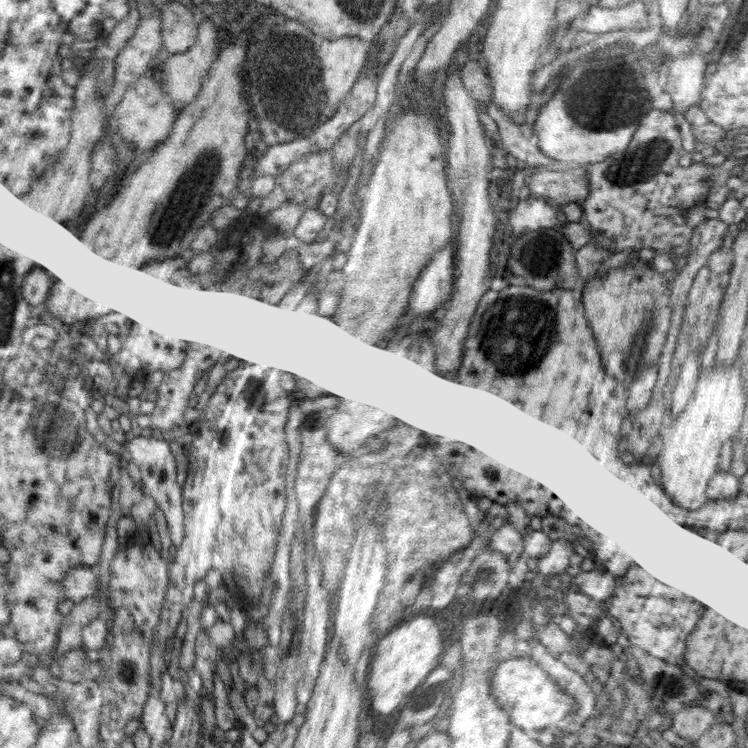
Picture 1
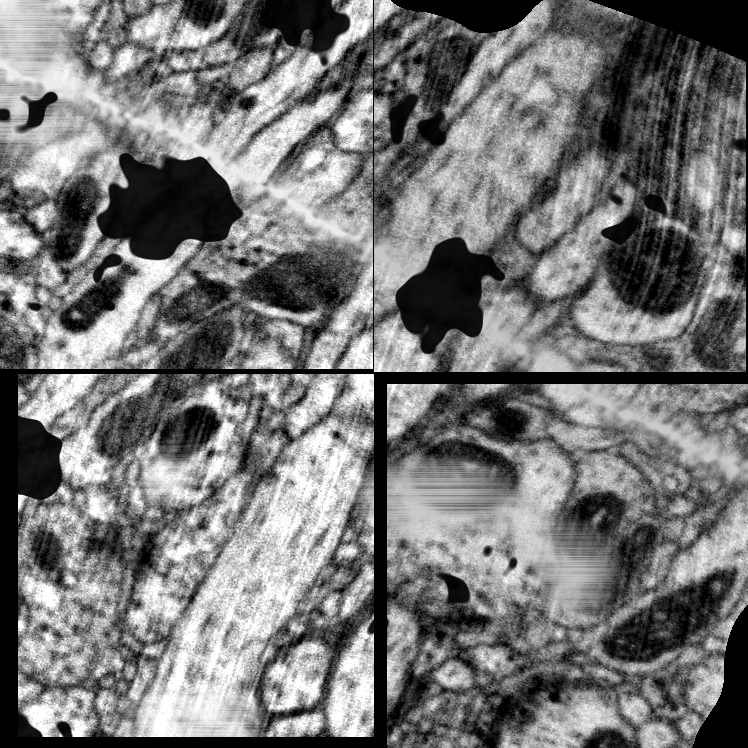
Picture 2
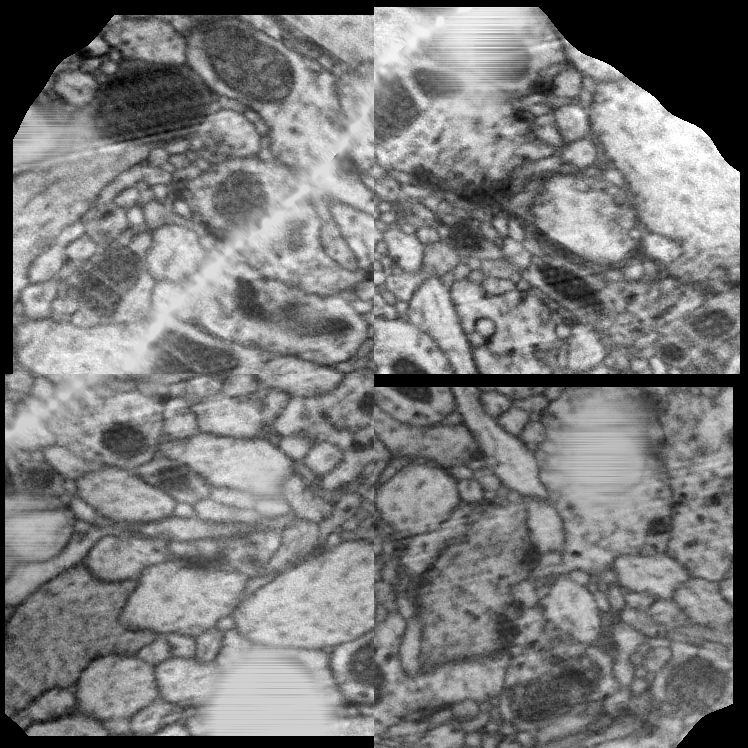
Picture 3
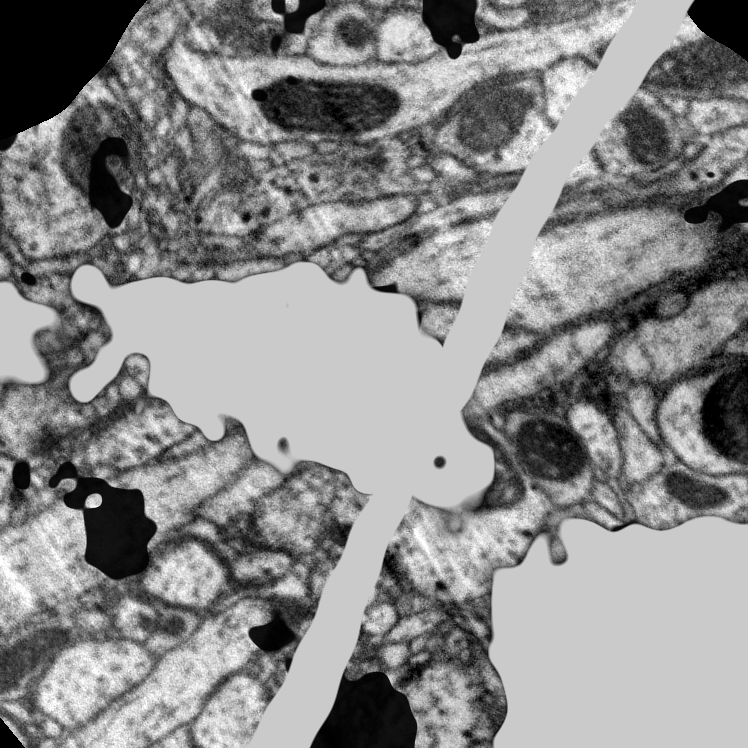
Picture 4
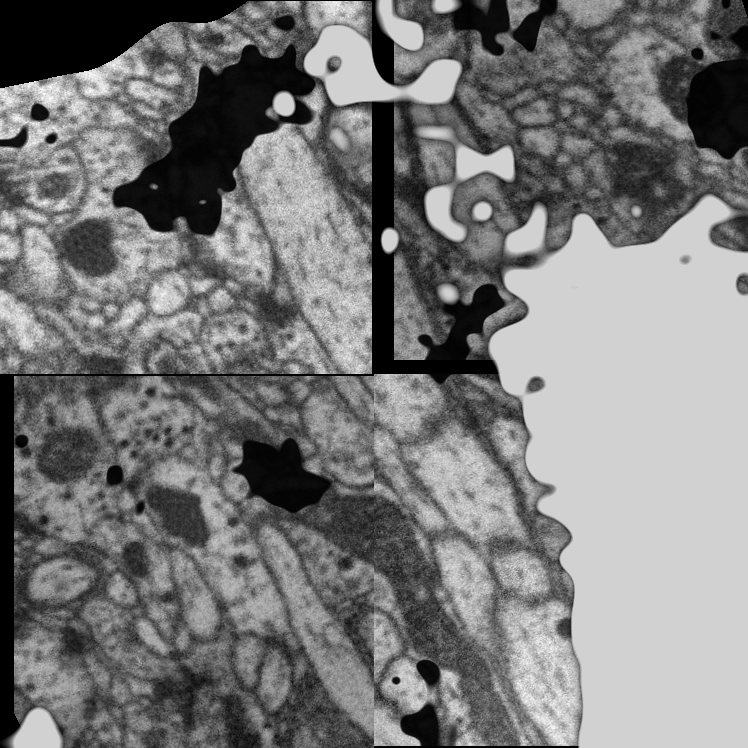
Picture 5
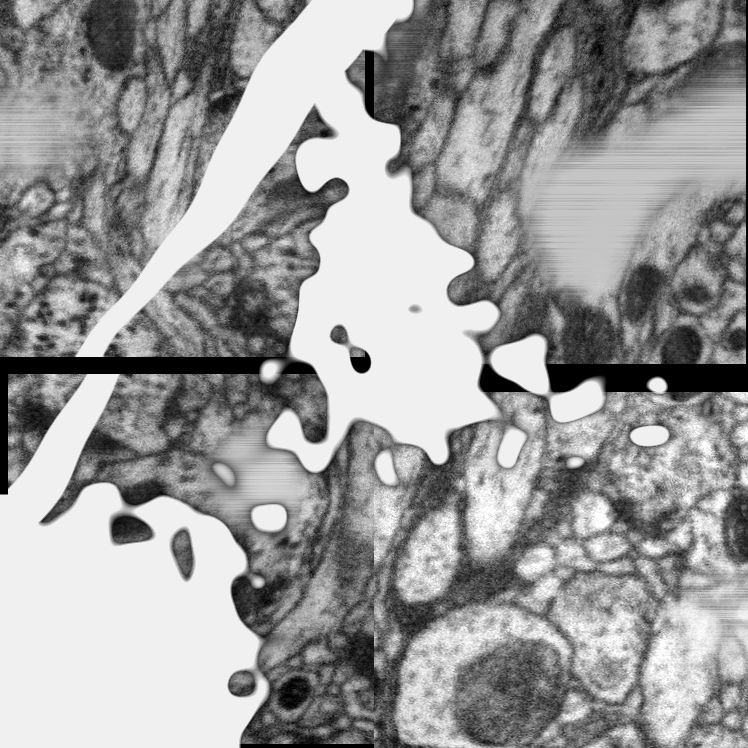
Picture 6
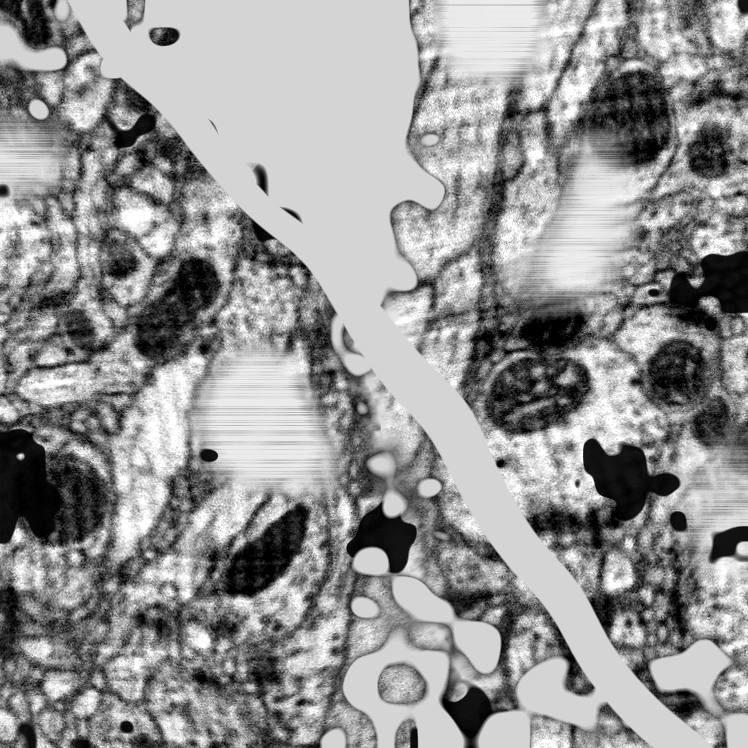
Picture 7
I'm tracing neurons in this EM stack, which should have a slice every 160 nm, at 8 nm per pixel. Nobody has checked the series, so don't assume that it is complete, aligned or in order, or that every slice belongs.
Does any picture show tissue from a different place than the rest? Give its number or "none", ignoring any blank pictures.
3

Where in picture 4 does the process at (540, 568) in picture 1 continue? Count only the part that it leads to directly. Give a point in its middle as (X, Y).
(405, 629)

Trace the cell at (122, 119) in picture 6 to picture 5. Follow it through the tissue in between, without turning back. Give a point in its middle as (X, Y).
(247, 658)

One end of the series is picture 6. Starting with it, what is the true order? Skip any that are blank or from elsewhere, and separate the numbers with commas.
6, 5, 2, 7, 4, 1

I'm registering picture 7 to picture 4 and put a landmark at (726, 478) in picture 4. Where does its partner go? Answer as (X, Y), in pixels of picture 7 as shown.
(655, 186)

